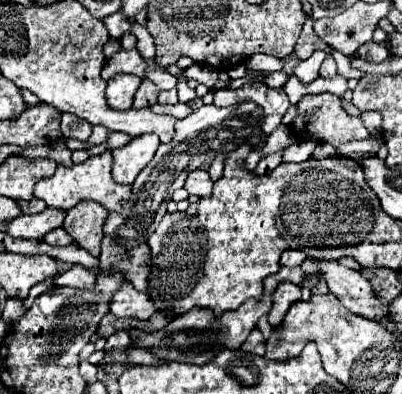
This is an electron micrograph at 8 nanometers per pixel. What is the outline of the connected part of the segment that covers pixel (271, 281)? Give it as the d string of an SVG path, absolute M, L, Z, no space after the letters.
M280 267L278 273L270 275L264 279L264 295L262 299L256 303L256 305L242 305L238 307L236 311L230 311L230 313L224 313L222 317L216 317L212 311L206 311L206 317L204 317L204 311L202 311L202 317L200 317L200 325L186 325L184 329L180 327L180 331L170 331L170 329L162 329L162 331L156 331L156 333L142 333L140 329L132 329L130 335L134 337L134 345L136 347L142 347L142 349L148 349L150 353L154 353L156 357L162 357L166 361L184 361L184 363L196 363L196 365L206 365L208 361L212 361L220 351L224 349L238 349L246 337L250 335L250 331L256 327L256 321L258 317L266 315L272 307L272 293L274 289L278 287L280 281L294 281L296 285L302 285L304 281L304 273L300 267Z

